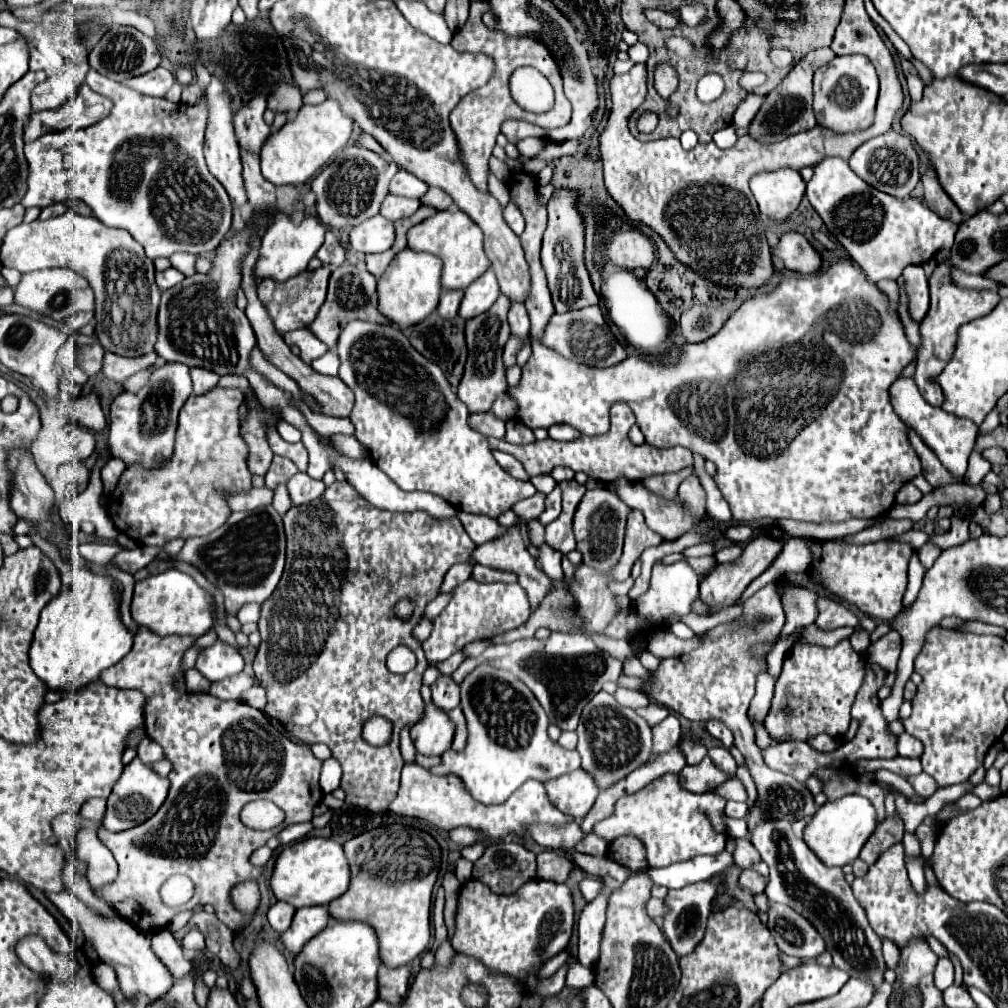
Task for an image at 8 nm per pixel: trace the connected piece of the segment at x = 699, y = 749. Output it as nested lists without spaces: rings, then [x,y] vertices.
[[[682,741],[682,743],[680,743],[680,749],[682,749],[688,765],[696,765],[696,763],[700,763],[700,761],[706,757],[706,749],[704,749],[702,745],[694,745],[694,743]]]

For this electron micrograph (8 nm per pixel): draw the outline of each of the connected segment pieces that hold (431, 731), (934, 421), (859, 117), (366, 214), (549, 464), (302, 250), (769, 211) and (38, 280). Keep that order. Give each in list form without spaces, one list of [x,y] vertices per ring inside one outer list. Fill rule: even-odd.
[[[422,687],[422,699],[426,703],[424,717],[410,729],[416,751],[424,755],[442,755],[450,749],[454,739],[454,723],[446,711],[434,705],[430,689]]]
[[[912,379],[894,381],[890,387],[890,401],[892,401],[892,407],[898,413],[898,417],[904,423],[908,423],[924,439],[924,443],[938,455],[940,463],[952,473],[952,477],[962,483],[966,465],[968,465],[968,455],[974,449],[976,437],[978,437],[978,427],[970,419],[960,419],[952,413],[942,411],[940,407],[932,407],[930,403],[926,403]]]
[[[864,55],[834,57],[832,63],[814,73],[814,113],[818,125],[832,131],[856,131],[872,125],[878,99],[878,75],[874,65]]]
[[[344,147],[340,153],[336,153],[336,159],[332,157],[332,161],[312,181],[318,217],[330,229],[344,229],[360,225],[362,221],[378,215],[384,197],[390,193],[388,185],[396,171],[398,165],[394,161],[386,161],[366,147]]]
[[[616,403],[610,409],[610,431],[600,437],[578,437],[576,441],[564,443],[564,441],[554,441],[554,439],[544,439],[544,441],[534,441],[528,445],[512,445],[504,439],[488,439],[492,449],[504,451],[514,455],[518,461],[522,461],[524,469],[530,475],[548,475],[552,473],[554,467],[570,467],[572,471],[584,471],[588,477],[600,479],[602,483],[610,483],[618,477],[626,477],[635,481],[642,481],[648,475],[660,475],[660,473],[676,473],[680,469],[692,467],[694,457],[692,451],[684,447],[672,447],[672,449],[658,449],[648,443],[644,445],[632,445],[628,441],[628,429],[632,427],[632,409],[626,403]],[[612,463],[624,463],[618,465],[618,471],[612,471]]]
[[[276,213],[274,223],[266,229],[262,237],[260,257],[256,261],[256,277],[274,277],[276,281],[286,281],[290,277],[296,277],[298,273],[306,271],[310,259],[316,255],[316,251],[324,243],[326,227],[316,217],[304,217],[298,225],[292,221],[286,213]]]
[[[796,169],[762,171],[750,179],[750,189],[758,201],[760,213],[770,219],[786,219],[802,201],[806,185]]]
[[[68,267],[24,273],[20,283],[16,285],[14,295],[16,295],[18,305],[32,309],[36,313],[42,313],[46,317],[52,317],[52,319],[64,319],[64,317],[74,315],[76,311],[94,311],[94,291],[90,283]]]

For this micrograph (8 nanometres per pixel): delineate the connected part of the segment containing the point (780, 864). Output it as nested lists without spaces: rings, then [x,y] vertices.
[[[786,819],[762,821],[752,829],[752,845],[770,867],[770,883],[766,887],[768,899],[792,907],[798,915],[806,917],[822,935],[826,949],[830,951],[834,965],[844,969],[850,977],[864,977],[874,983],[874,989],[882,983],[884,959],[880,937],[872,931],[866,913],[854,897],[850,885],[844,879],[840,867],[824,865],[816,853],[796,837],[792,823]]]

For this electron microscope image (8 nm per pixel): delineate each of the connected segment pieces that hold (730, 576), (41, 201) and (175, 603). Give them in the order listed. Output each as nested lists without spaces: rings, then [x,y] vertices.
[[[758,535],[756,539],[752,539],[746,549],[742,551],[742,555],[732,561],[732,563],[720,563],[710,575],[706,575],[702,581],[700,581],[700,599],[702,601],[708,601],[708,605],[724,605],[730,607],[732,601],[738,601],[744,593],[744,589],[760,575],[764,573],[764,569],[770,567],[770,563],[776,559],[776,555],[780,553],[782,549],[782,541],[776,541],[768,535]]]
[[[94,69],[86,73],[86,85],[92,91],[112,99],[112,113],[92,127],[46,133],[24,145],[24,155],[28,161],[28,191],[22,197],[22,205],[44,209],[72,197],[80,199],[104,225],[126,229],[146,249],[150,259],[170,257],[176,251],[202,255],[216,249],[230,229],[232,201],[222,183],[208,171],[204,161],[202,147],[208,117],[204,97],[196,105],[144,97],[122,83],[110,81]]]
[[[176,569],[138,581],[134,587],[130,613],[138,625],[154,629],[154,633],[160,635],[200,637],[212,629],[212,597],[190,575]]]

